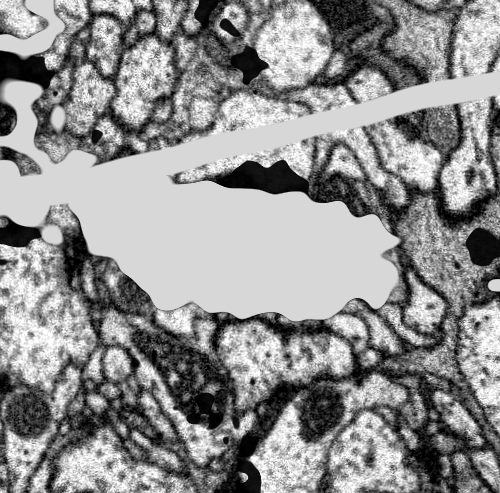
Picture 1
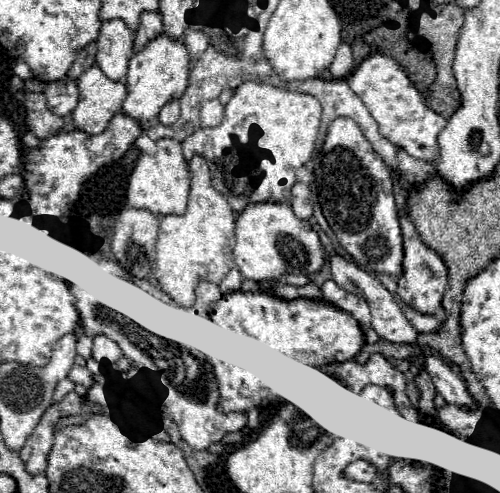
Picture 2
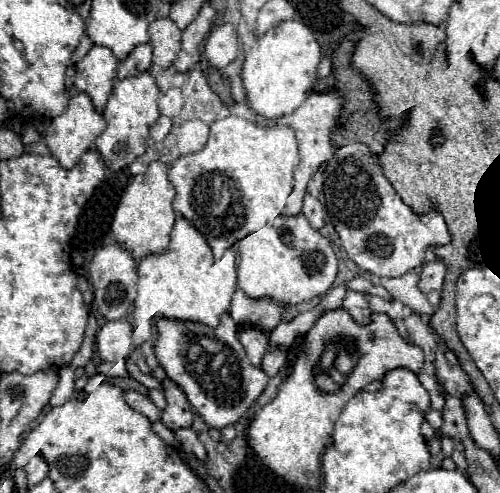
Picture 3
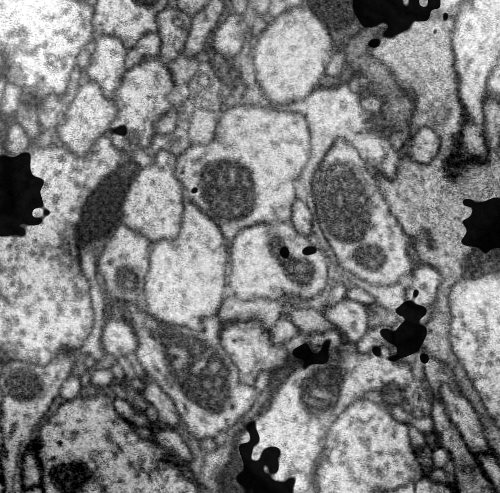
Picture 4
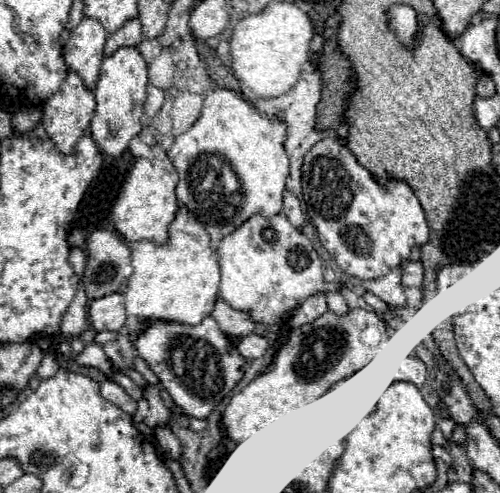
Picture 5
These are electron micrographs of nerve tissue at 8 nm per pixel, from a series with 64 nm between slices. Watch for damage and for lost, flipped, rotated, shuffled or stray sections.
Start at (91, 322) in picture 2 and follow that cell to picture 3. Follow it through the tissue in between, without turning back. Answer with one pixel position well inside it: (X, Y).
(210, 364)

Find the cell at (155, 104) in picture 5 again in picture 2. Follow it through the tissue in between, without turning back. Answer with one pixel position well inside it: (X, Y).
(169, 114)

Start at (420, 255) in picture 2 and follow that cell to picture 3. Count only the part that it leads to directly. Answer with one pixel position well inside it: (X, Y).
(432, 277)

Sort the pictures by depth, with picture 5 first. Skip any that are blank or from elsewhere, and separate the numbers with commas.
5, 3, 4, 1, 2

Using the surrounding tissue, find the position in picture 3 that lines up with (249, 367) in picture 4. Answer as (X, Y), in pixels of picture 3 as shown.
(258, 358)

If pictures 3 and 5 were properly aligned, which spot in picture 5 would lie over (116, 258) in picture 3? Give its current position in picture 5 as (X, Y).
(114, 238)

